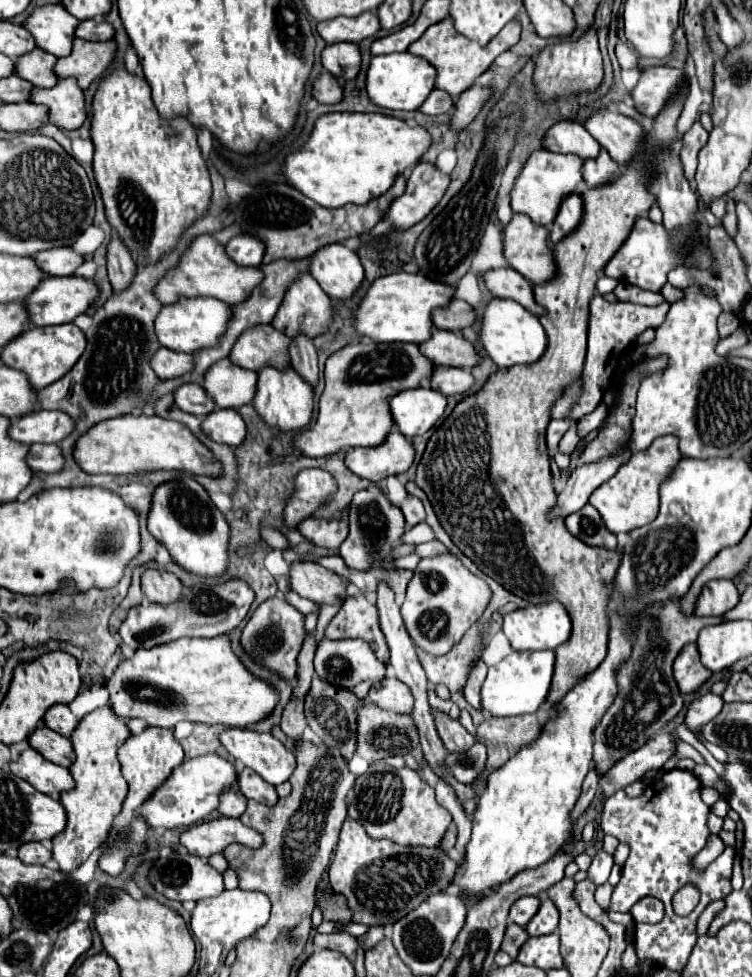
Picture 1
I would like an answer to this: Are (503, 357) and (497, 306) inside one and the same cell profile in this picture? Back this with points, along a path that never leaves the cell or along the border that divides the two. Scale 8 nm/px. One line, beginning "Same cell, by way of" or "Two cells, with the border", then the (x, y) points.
Same cell, by way of (508, 348)

